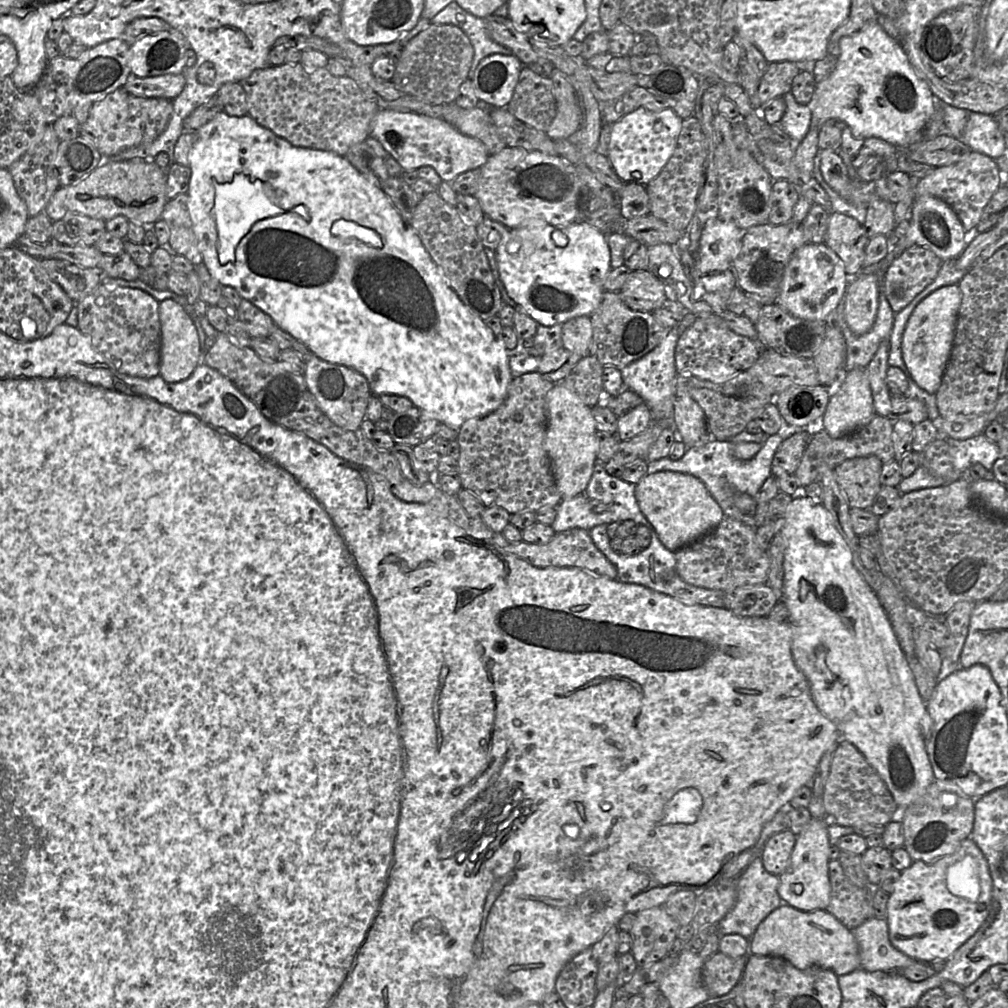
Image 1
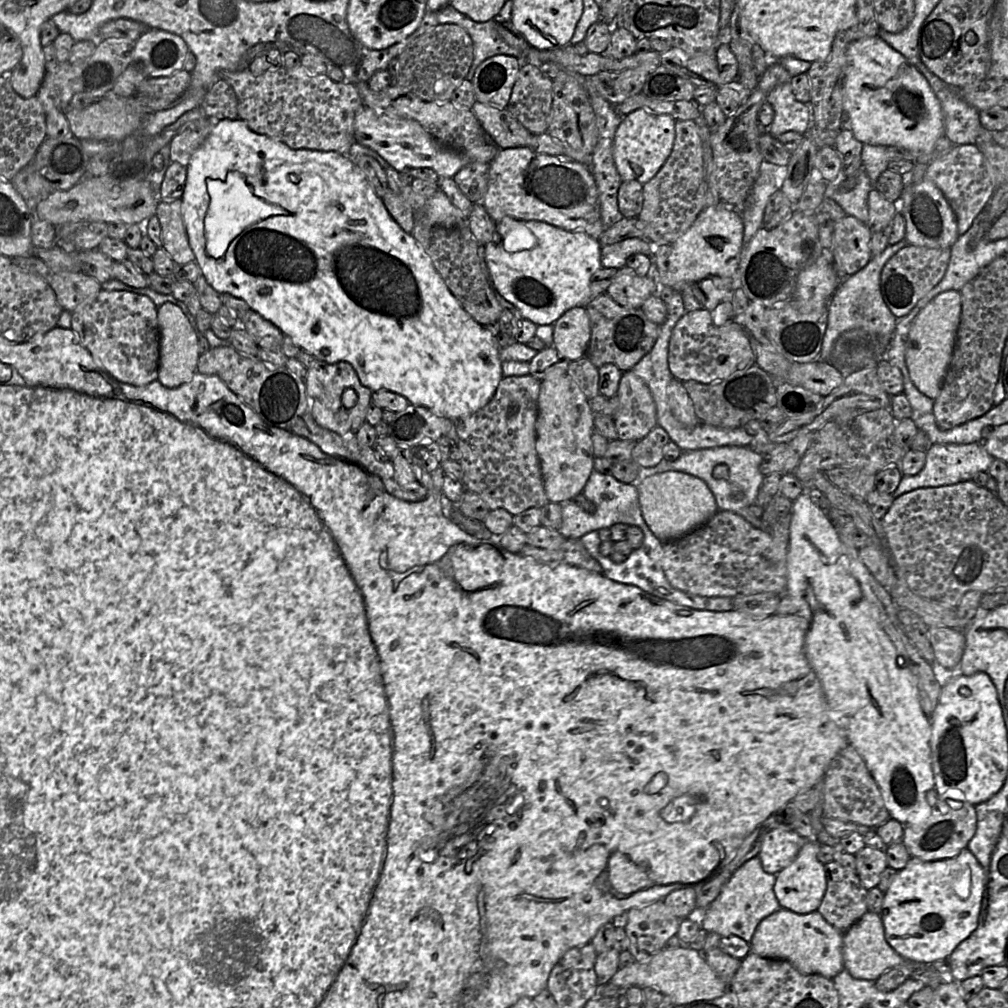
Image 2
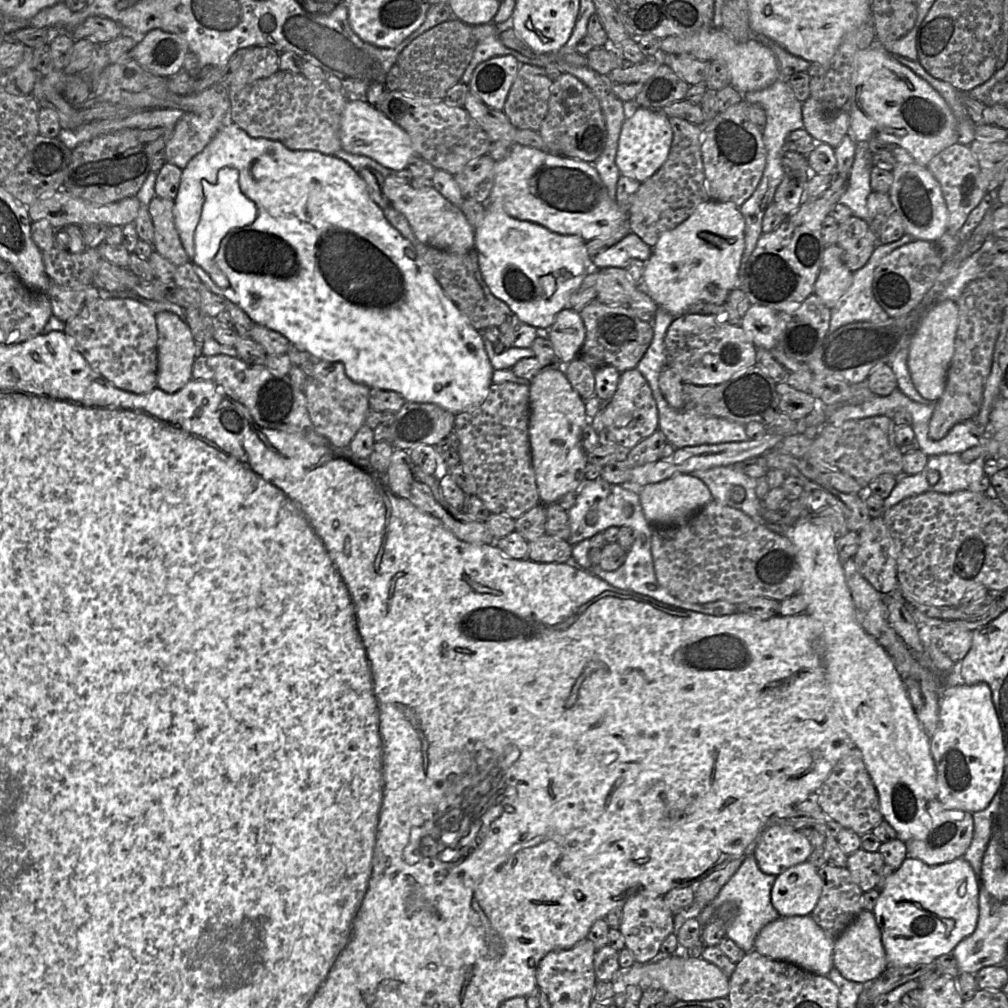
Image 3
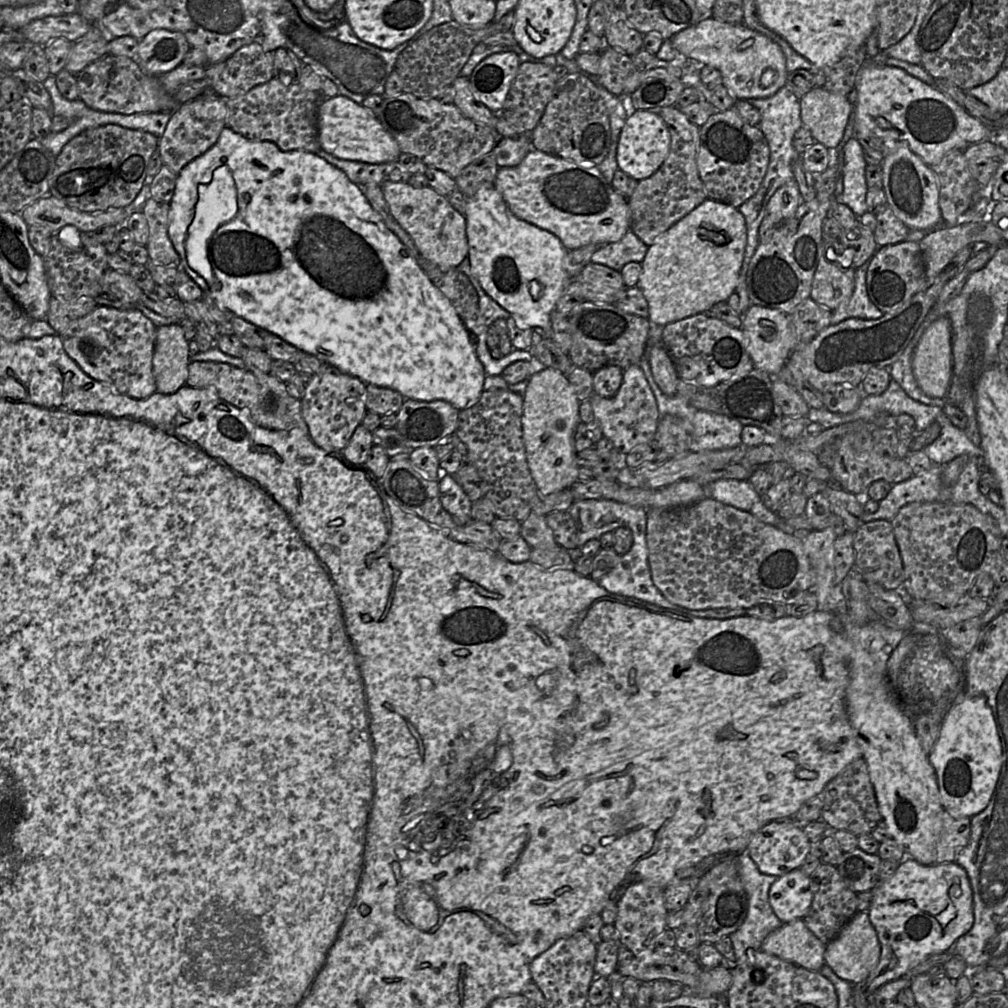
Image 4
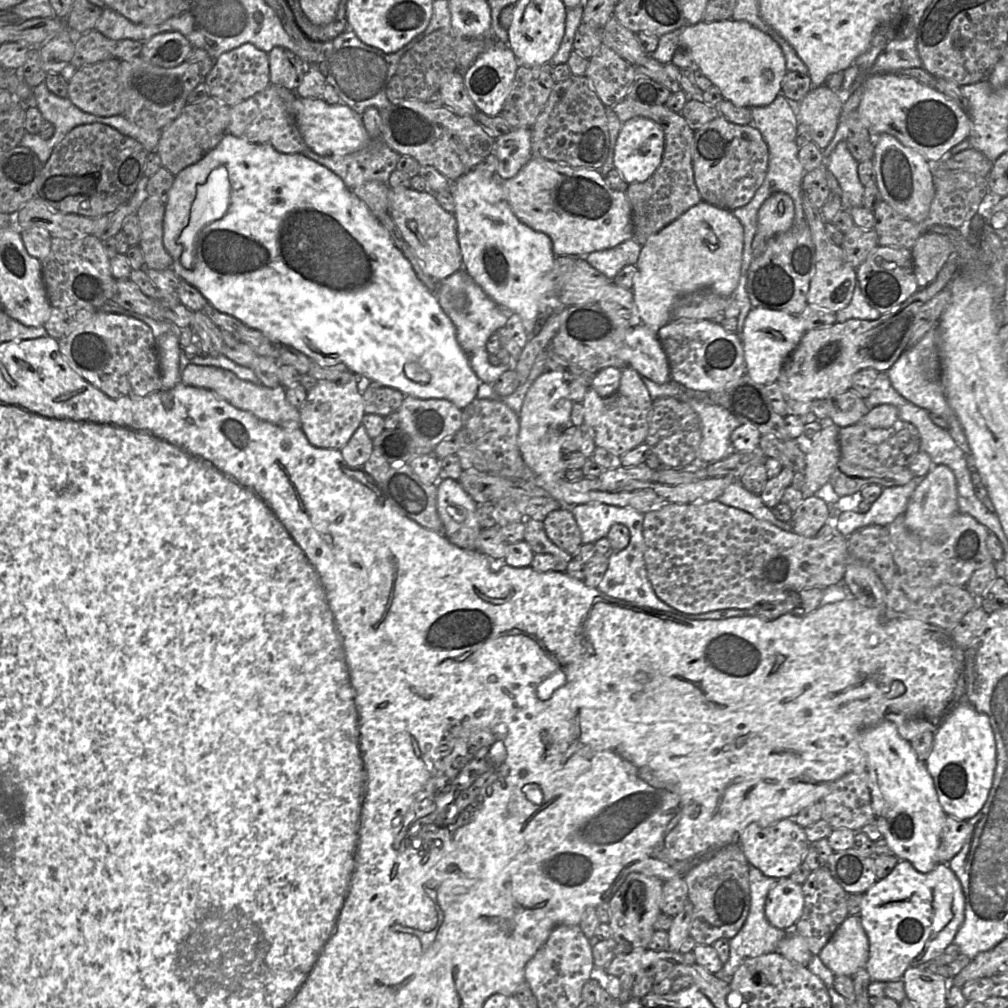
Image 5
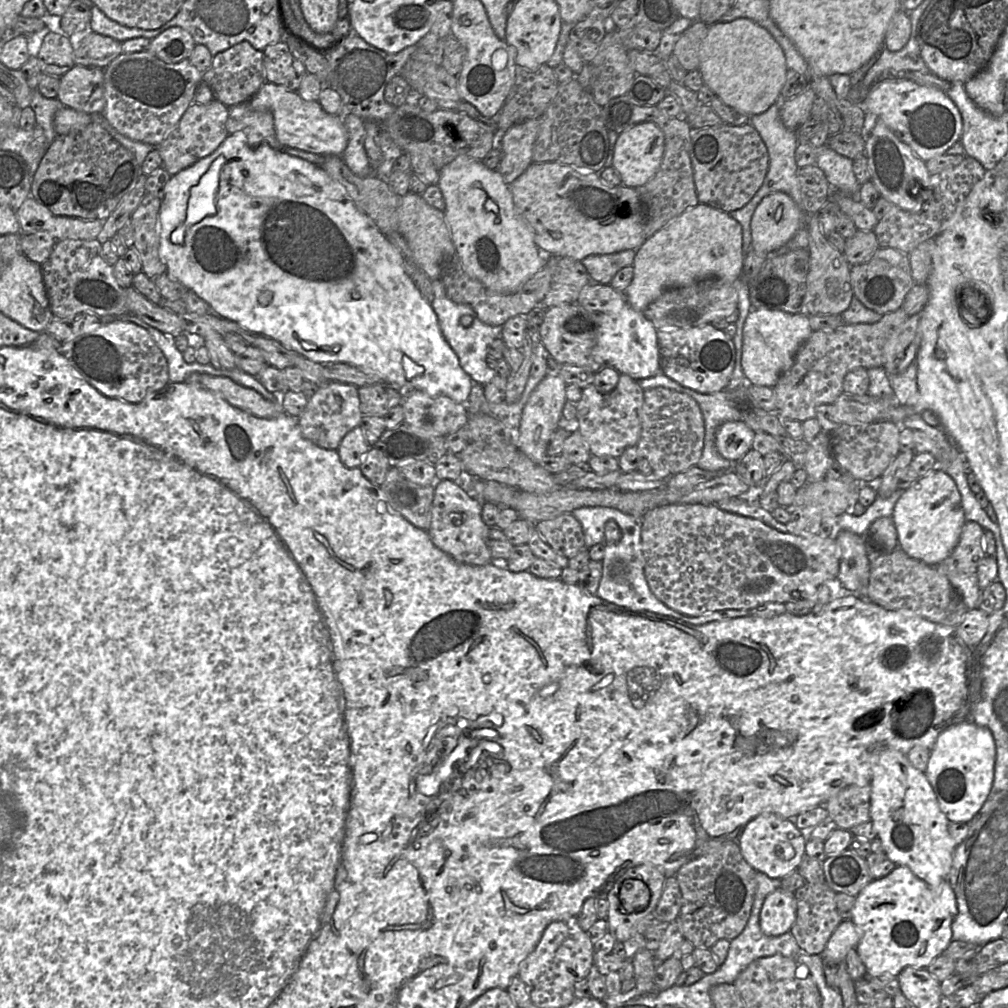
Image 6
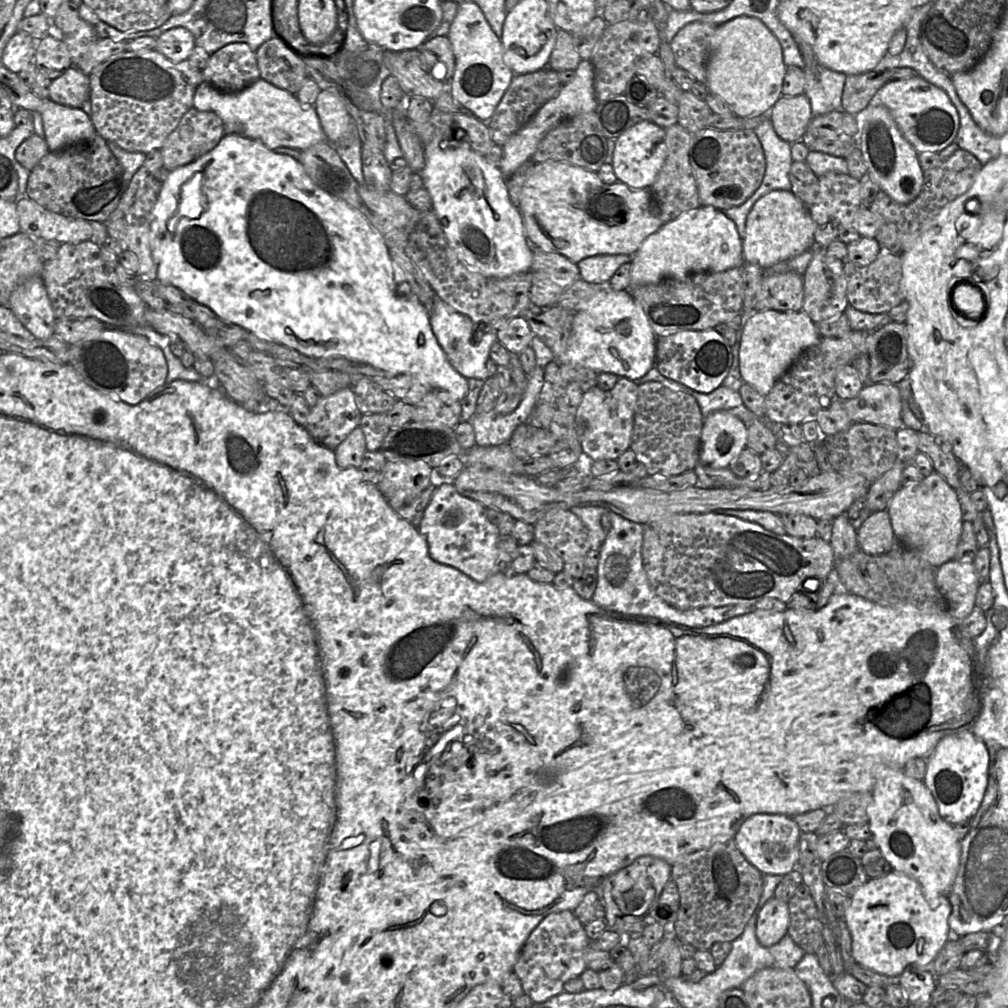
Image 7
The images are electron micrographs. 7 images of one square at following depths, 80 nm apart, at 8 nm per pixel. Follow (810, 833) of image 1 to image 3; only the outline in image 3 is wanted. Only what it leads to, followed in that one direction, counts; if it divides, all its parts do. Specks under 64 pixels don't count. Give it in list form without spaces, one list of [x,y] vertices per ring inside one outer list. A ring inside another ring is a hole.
[[[808,861],[792,866],[776,877],[771,902],[781,917],[808,916],[822,891],[818,869]]]

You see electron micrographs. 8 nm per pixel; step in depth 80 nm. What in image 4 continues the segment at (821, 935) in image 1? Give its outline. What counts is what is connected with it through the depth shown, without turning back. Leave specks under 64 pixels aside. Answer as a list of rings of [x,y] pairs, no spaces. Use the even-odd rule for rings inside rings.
[[[803,919],[783,924],[782,927],[772,931],[763,941],[761,951],[776,956],[810,971],[819,972],[825,964],[824,945],[804,924]]]

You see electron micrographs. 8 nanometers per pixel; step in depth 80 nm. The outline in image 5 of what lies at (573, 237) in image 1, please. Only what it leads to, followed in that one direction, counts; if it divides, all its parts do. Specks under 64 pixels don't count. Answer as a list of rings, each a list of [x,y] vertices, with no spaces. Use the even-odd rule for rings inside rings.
[[[470,170],[453,185],[455,201],[454,216],[457,222],[457,236],[462,255],[462,267],[474,281],[503,309],[517,313],[524,324],[526,334],[530,334],[539,313],[539,286],[543,276],[552,268],[556,255],[548,235],[533,230],[521,222],[510,207],[502,182]]]

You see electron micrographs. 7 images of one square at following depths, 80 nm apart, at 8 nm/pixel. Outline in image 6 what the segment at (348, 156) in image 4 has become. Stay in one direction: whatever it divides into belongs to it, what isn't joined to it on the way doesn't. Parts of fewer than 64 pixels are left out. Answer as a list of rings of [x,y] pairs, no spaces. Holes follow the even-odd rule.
[[[266,81],[248,103],[253,109],[273,115],[276,138],[284,147],[321,156],[341,156],[347,146],[348,134],[343,116],[326,113],[318,101],[305,101],[297,91]]]

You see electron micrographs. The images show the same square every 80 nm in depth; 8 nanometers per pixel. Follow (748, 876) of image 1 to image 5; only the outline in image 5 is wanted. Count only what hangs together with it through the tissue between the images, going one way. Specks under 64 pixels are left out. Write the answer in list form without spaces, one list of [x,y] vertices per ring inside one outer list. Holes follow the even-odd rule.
[[[754,866],[749,868],[749,884],[750,884],[750,910],[747,919],[741,930],[729,940],[730,957],[723,964],[722,969],[714,975],[718,978],[731,978],[738,967],[748,958],[758,957],[763,954],[776,952],[778,943],[785,938],[787,931],[773,927],[765,916],[765,902],[769,890],[776,884],[778,880],[765,876],[759,869]]]

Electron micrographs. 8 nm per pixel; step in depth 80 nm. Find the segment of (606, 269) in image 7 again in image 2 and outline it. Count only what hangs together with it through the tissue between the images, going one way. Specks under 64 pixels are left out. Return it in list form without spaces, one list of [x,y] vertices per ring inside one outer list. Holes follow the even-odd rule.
[[[628,238],[611,245],[601,246],[600,262],[603,268],[620,269],[625,266],[626,259],[636,253],[652,256],[654,246],[647,240]]]

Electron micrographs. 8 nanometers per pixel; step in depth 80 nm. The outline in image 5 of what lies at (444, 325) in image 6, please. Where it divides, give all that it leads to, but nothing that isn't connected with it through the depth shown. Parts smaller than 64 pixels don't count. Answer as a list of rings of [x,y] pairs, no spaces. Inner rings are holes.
[[[464,267],[439,282],[436,298],[445,315],[451,320],[455,328],[456,340],[480,381],[492,384],[503,372],[514,369],[517,359],[512,358],[512,356],[510,356],[507,365],[491,365],[488,361],[489,353],[486,349],[489,336],[497,329],[505,326],[507,319],[514,312],[503,309],[492,300],[467,273]],[[458,293],[465,293],[468,297],[467,304],[463,309],[455,309],[452,306],[452,296]]]

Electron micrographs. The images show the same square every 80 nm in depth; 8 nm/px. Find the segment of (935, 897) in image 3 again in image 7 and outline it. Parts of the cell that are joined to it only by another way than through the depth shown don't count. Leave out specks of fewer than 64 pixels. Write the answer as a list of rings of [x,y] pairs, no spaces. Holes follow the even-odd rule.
[[[892,870],[883,877],[868,879],[851,894],[850,904],[843,917],[851,935],[855,962],[888,977],[899,977],[908,965],[917,965],[920,969],[929,971],[933,960],[948,940],[951,910],[948,896],[943,896],[939,906],[932,909],[920,884],[902,872]]]

